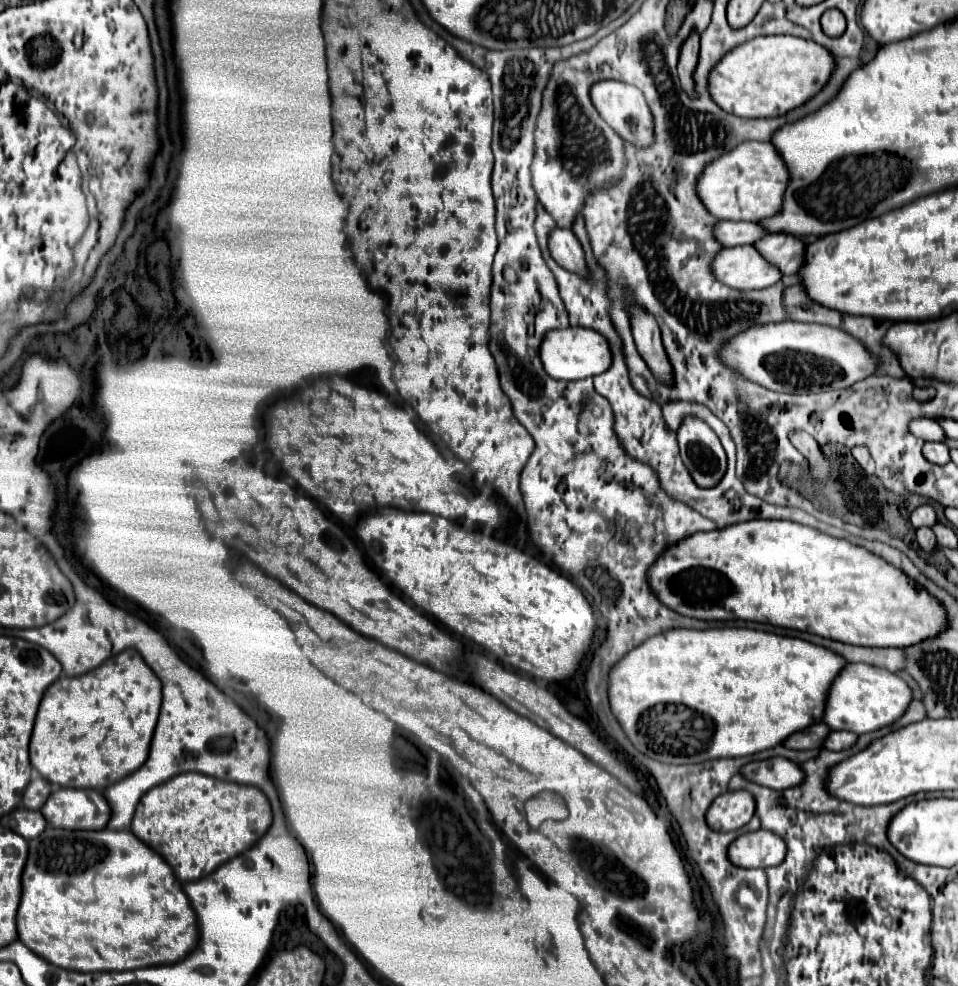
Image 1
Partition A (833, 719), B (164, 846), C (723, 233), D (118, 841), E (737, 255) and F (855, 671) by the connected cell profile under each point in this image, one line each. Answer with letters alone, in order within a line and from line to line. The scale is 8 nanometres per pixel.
A F
B
C
D
E

